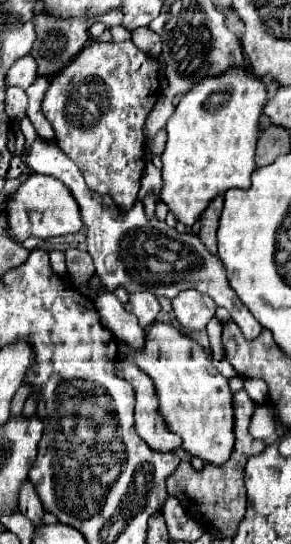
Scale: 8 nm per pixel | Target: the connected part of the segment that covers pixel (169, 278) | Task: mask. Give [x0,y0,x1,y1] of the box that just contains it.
[23,138,263,340]

